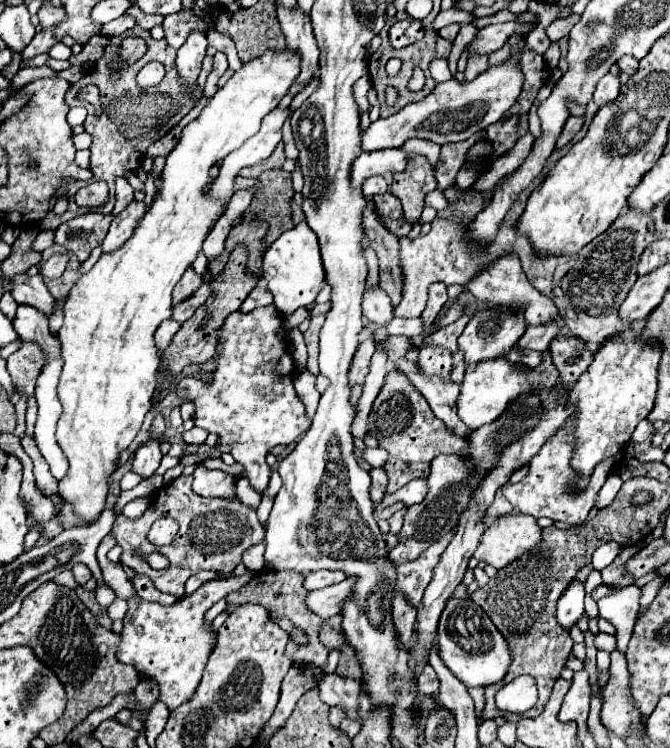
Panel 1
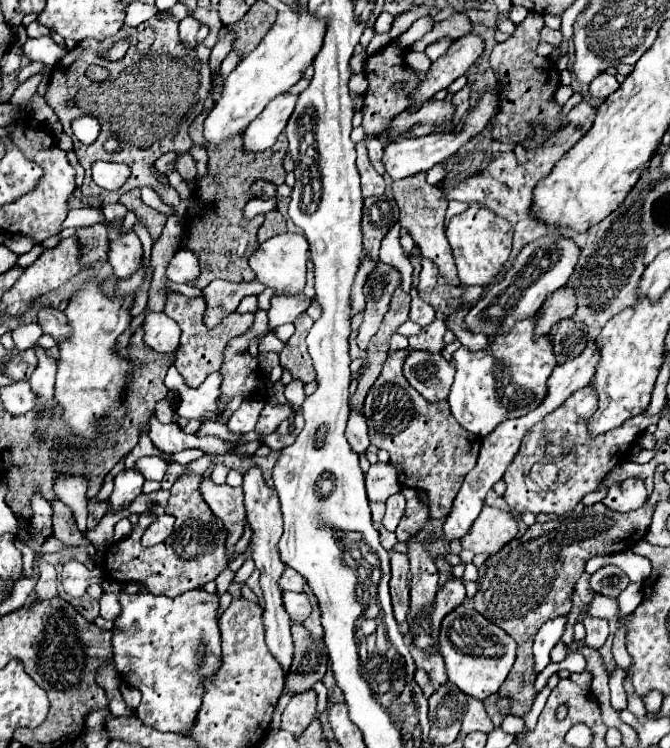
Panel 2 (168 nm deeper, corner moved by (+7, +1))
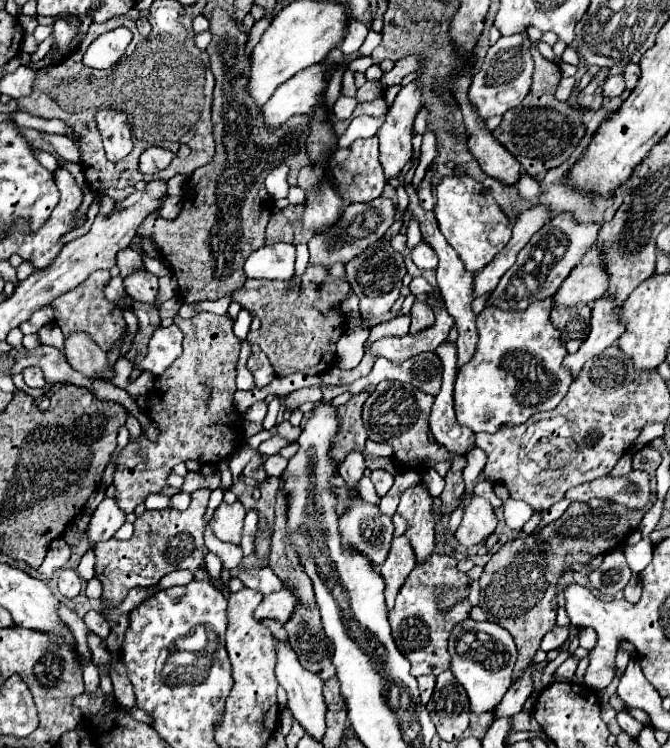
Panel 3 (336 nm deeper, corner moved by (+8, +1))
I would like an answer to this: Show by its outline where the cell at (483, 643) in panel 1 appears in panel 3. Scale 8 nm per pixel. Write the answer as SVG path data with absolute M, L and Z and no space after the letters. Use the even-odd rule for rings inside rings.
M468 617L452 629L448 639L448 651L452 655L450 669L460 685L466 689L470 709L474 713L492 711L512 685L512 669L516 663L516 645L512 635L496 623L474 621Z

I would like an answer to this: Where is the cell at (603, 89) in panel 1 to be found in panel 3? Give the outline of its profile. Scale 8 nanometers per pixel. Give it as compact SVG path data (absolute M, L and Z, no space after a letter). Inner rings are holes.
M614 75L614 77L608 77L606 81L604 81L604 95L606 97L616 97L616 95L620 95L622 91L624 91L624 79L622 79L622 75Z

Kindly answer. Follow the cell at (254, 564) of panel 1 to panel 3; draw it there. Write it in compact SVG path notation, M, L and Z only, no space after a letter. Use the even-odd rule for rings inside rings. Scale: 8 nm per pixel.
M222 501L210 519L210 527L220 541L240 543L244 517L246 517L246 509L240 501L236 501L236 503Z

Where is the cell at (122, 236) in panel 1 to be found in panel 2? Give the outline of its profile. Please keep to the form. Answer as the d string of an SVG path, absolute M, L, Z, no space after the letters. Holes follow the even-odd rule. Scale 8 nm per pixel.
M131 231L127 235L119 233L119 239L111 243L109 249L109 263L119 279L129 279L139 267L143 259L143 247L139 237Z

